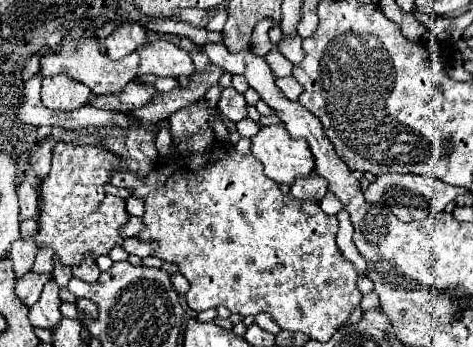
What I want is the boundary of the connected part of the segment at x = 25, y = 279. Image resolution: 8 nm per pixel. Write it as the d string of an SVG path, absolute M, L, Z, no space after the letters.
M30 272L30 274L24 274L22 278L16 280L16 294L18 298L30 308L38 302L38 296L44 288L44 284L48 284L52 280L52 274L38 274L38 272Z

